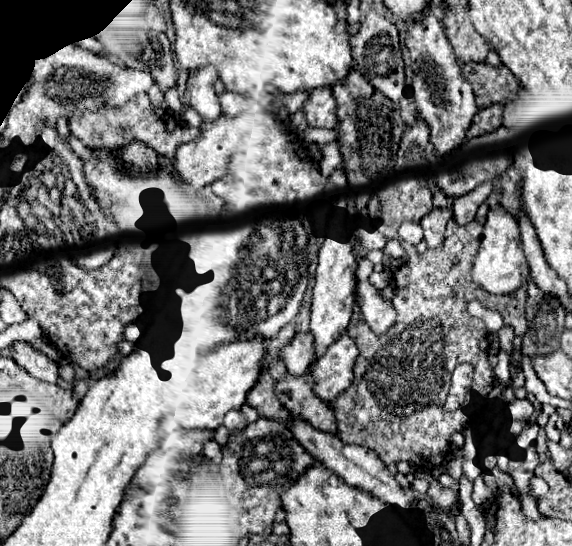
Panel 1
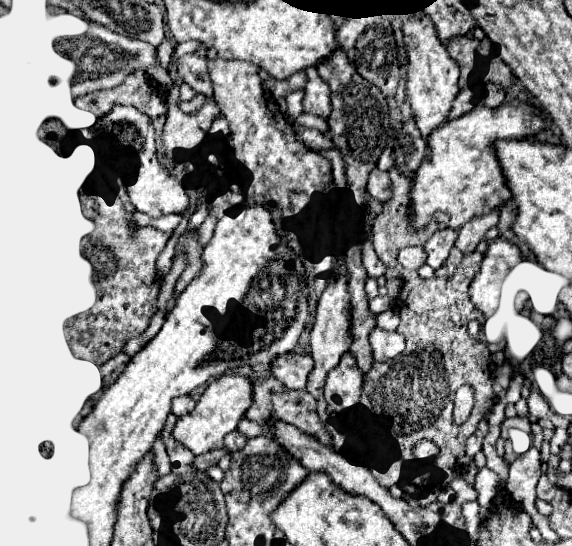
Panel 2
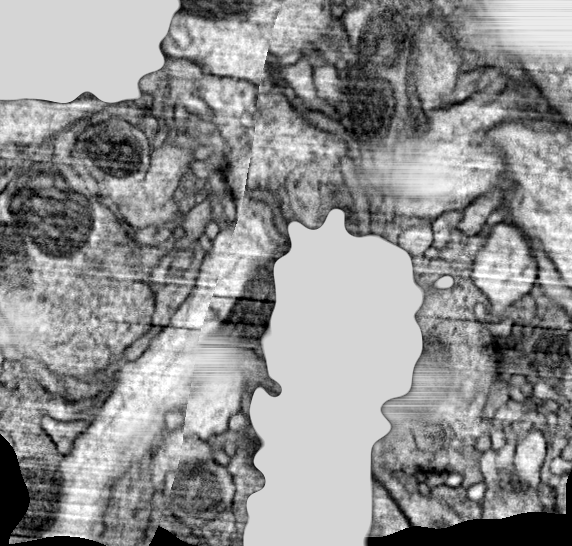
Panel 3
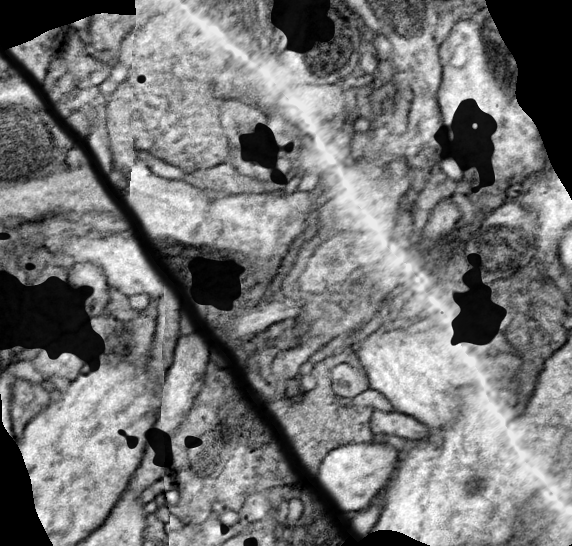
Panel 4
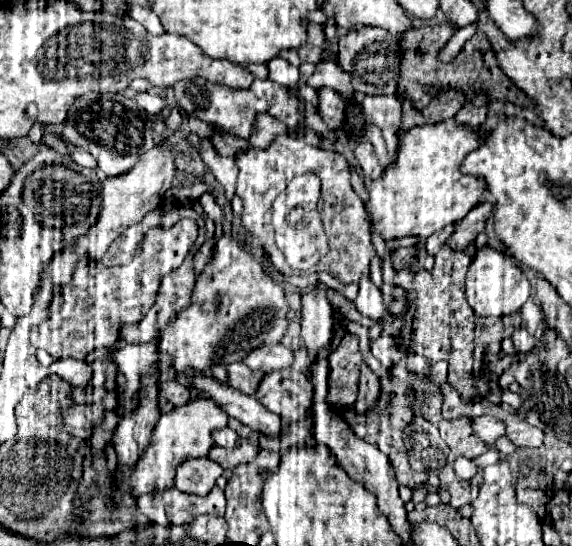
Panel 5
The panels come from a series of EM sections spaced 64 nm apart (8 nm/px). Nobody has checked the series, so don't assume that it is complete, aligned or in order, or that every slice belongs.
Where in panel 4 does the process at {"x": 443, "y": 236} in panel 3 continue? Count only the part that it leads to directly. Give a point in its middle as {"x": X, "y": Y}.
{"x": 377, "y": 400}

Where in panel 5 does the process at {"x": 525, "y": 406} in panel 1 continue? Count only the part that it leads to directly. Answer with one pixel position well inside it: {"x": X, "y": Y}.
{"x": 488, "y": 428}

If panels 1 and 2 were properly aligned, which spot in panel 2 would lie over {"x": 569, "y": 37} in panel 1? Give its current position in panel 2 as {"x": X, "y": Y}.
{"x": 557, "y": 14}

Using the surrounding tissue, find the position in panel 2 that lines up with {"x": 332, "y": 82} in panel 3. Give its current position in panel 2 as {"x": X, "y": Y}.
{"x": 327, "y": 99}

